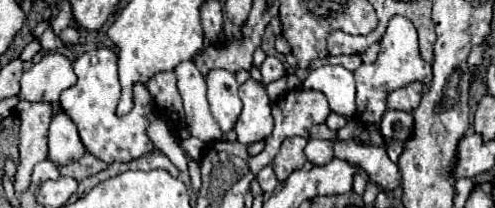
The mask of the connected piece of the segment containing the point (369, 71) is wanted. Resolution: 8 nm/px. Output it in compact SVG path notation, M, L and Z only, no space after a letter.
M392 17L388 23L388 29L380 41L380 53L374 63L362 63L356 71L356 113L354 119L360 121L362 125L378 125L382 113L386 111L386 97L390 91L404 87L408 83L420 81L424 85L430 85L432 81L432 67L422 61L418 53L418 35L414 25L406 17Z

